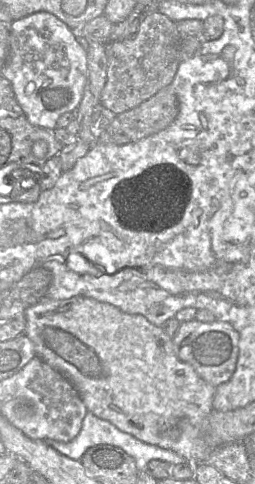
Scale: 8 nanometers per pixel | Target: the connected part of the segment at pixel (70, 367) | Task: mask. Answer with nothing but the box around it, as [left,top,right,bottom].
[25,296,216,465]

